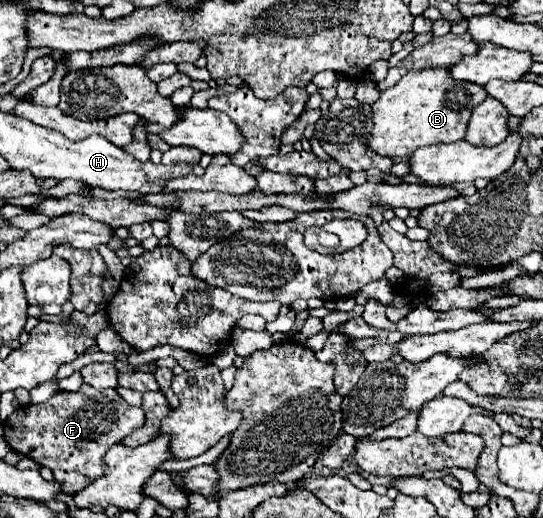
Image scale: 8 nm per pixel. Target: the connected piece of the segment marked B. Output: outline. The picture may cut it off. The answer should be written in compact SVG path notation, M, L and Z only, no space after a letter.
M424 68L420 72L408 72L400 78L398 84L380 92L380 100L376 104L372 104L374 128L372 128L370 148L382 156L402 158L402 156L410 156L420 146L464 140L464 132L468 128L472 110L478 104L482 104L486 96L488 96L488 92L484 92L484 86L452 80L452 76L448 76L448 68Z

